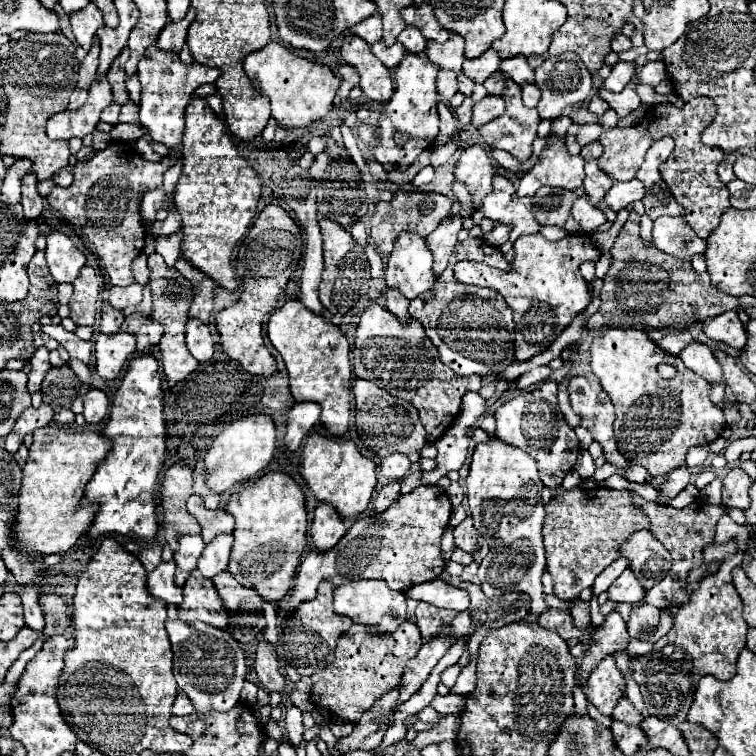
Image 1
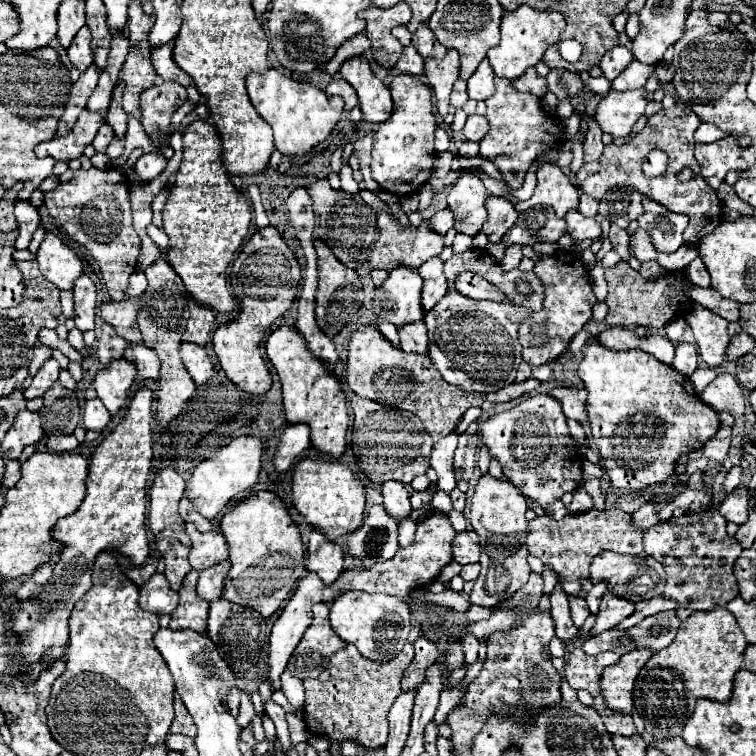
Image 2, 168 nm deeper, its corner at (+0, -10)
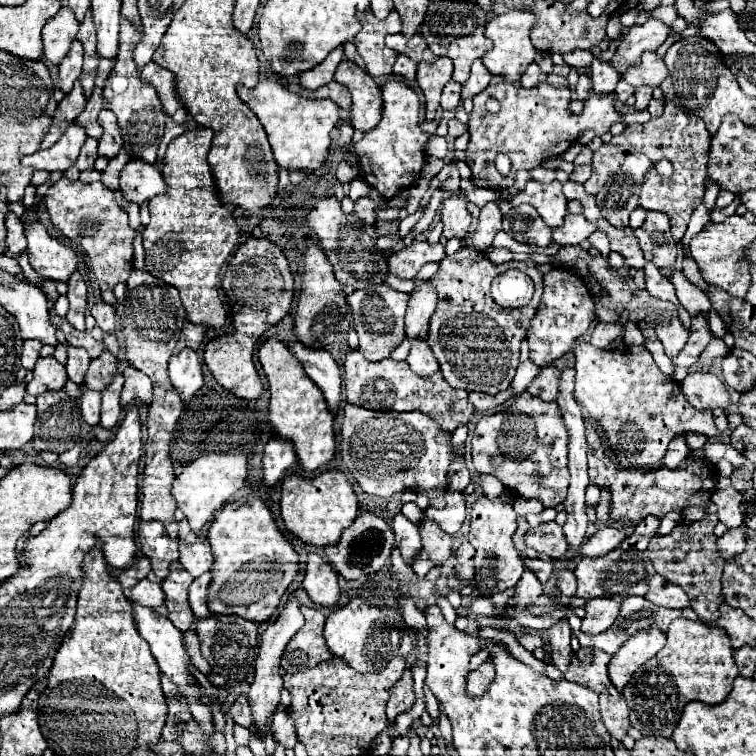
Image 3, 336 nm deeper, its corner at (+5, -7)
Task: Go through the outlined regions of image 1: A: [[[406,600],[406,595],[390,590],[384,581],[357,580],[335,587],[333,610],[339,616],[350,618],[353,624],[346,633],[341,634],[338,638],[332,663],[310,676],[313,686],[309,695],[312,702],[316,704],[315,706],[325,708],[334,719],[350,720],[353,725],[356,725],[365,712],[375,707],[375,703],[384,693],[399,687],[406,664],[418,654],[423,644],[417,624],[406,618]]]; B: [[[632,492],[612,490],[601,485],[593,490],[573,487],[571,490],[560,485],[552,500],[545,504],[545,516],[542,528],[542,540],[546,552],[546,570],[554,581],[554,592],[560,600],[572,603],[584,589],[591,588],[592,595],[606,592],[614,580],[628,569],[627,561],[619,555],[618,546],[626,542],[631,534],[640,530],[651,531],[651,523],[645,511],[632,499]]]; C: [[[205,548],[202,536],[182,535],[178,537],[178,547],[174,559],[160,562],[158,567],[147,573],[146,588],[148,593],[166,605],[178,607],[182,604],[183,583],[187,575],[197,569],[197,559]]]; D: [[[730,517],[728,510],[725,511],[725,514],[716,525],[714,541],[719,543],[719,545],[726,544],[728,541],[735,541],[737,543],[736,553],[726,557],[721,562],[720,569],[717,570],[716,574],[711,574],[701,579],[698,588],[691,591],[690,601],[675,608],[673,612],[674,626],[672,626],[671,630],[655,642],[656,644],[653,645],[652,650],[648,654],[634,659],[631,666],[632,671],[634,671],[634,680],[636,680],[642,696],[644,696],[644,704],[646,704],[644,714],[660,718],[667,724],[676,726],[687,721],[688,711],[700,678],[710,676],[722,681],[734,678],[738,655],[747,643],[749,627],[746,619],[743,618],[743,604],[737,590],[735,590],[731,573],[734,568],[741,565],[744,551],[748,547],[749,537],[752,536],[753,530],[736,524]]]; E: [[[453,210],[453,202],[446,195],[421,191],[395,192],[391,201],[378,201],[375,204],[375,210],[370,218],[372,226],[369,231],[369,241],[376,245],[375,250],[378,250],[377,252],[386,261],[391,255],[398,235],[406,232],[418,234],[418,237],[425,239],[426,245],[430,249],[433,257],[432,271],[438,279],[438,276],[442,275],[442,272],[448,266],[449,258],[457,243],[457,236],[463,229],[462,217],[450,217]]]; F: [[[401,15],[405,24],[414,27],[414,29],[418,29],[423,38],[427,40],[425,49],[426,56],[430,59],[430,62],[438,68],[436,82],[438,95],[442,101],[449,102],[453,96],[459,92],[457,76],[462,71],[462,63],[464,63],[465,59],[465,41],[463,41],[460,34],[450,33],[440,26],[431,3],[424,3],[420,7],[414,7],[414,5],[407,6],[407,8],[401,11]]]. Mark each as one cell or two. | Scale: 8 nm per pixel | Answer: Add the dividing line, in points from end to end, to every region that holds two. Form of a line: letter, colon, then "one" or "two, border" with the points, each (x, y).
A: two, border (406, 620), (391, 634), (378, 633), (368, 625), (353, 623)
B: two, border (619, 556), (593, 580), (591, 587)
C: two, border (172, 561), (175, 563), (174, 581), (181, 587)
D: one
E: two, border (449, 217), (437, 227), (425, 239)
F: two, border (451, 33), (444, 41), (427, 41)

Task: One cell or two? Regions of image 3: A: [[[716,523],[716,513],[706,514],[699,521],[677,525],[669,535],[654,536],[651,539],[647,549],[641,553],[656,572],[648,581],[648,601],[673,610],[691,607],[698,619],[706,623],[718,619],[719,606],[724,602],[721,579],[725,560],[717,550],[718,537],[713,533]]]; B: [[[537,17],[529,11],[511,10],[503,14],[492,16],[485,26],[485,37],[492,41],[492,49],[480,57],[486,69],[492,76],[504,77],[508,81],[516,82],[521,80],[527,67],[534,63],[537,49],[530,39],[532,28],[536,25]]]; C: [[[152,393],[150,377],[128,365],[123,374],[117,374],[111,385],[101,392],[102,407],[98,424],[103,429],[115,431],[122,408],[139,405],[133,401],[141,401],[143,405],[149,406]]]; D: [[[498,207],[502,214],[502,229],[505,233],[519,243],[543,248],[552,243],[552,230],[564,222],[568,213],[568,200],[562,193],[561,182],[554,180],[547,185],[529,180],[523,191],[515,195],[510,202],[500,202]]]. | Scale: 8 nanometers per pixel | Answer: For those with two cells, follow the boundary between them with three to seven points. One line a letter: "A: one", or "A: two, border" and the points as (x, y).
A: two, border (656, 574), (658, 573), (676, 584), (687, 595), (690, 606)
B: one
C: two, border (123, 374), (123, 384), (119, 396), (119, 404), (122, 407)
D: two, border (509, 202), (510, 205), (530, 204), (540, 218), (552, 229)

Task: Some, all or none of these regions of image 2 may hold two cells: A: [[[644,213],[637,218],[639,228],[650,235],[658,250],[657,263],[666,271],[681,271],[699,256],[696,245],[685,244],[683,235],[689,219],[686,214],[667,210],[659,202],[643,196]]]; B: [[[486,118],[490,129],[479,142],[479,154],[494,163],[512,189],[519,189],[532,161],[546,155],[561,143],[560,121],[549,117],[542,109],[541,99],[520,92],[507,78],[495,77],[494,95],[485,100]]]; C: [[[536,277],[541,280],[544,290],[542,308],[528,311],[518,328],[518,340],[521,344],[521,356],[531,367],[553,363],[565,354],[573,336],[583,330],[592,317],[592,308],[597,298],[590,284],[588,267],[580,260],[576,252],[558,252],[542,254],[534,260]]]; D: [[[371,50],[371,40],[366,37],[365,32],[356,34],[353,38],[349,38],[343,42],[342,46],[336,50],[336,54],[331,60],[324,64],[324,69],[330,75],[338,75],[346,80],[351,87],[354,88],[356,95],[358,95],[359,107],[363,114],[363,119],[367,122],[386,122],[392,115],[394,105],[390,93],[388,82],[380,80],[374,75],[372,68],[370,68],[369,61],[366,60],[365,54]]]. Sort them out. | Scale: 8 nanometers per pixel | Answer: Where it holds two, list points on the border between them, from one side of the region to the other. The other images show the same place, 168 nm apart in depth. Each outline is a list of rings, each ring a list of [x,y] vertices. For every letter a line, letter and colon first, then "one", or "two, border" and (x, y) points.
A: two, border (684, 243), (675, 251), (660, 251), (658, 253)
B: one
C: one
D: two, border (364, 55), (359, 54), (349, 57), (338, 68), (338, 74)

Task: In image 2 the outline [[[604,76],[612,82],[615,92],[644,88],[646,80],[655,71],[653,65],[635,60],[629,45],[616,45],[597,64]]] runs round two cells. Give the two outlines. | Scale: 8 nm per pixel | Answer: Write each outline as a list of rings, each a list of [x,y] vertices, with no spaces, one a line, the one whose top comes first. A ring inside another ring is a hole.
[[[616,45],[597,64],[608,80],[614,80],[634,60],[629,45]]]
[[[634,59],[628,64],[626,69],[622,70],[620,75],[611,80],[611,90],[615,92],[627,92],[627,90],[644,88],[646,80],[649,79],[653,71],[655,71],[653,65],[648,65]]]

